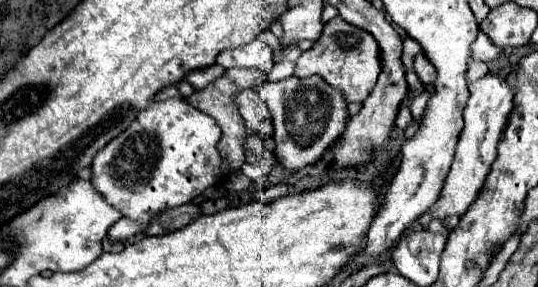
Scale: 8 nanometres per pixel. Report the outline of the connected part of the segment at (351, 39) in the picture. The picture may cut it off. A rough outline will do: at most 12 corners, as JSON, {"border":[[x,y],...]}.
{"border":[[334,17],[296,61],[362,103],[380,73],[370,33]]}

